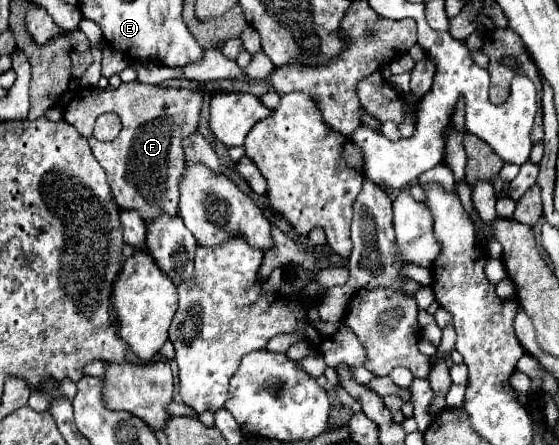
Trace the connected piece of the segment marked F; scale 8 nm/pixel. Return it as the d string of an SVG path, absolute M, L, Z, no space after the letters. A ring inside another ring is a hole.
M140 81L122 83L118 89L82 87L64 111L64 119L76 127L90 143L94 157L106 169L114 201L122 211L138 211L148 223L160 215L178 217L180 177L186 169L182 141L198 129L200 107L204 101L202 89L170 89L160 85L144 85ZM102 113L116 113L122 121L122 131L112 143L94 139L94 121Z

